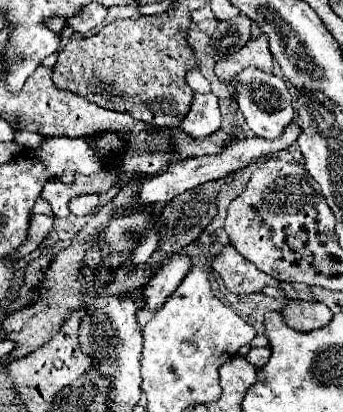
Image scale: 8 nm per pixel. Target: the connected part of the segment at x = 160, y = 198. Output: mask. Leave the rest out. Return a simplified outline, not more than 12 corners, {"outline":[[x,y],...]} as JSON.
{"outline":[[298,125],[278,139],[234,141],[220,155],[180,159],[138,185],[142,203],[166,205],[206,181],[288,149]]}

